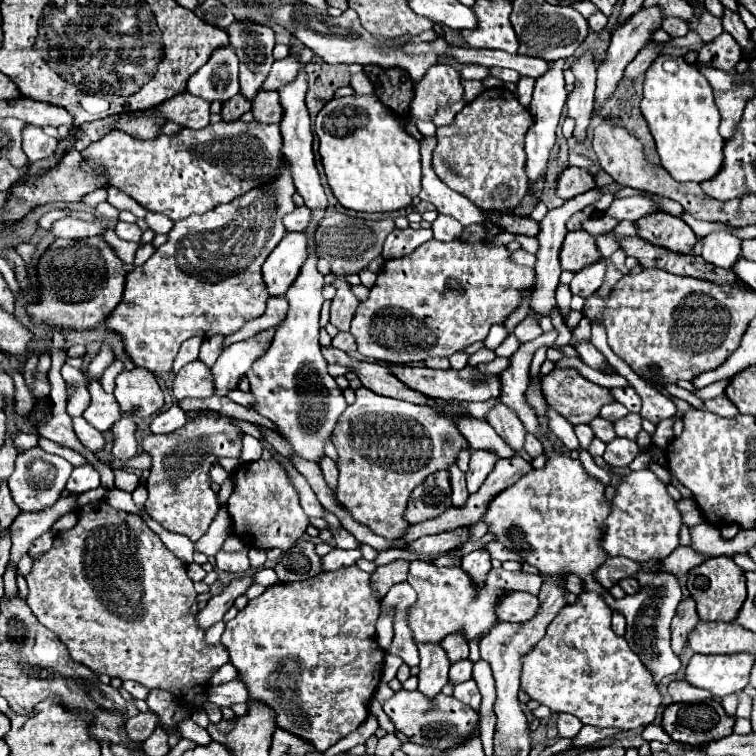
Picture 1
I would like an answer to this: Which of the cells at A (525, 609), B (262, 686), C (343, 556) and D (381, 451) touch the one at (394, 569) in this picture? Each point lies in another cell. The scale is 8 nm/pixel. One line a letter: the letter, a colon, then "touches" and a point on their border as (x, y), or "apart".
A: apart
B: touches (372, 589)
C: apart
D: apart

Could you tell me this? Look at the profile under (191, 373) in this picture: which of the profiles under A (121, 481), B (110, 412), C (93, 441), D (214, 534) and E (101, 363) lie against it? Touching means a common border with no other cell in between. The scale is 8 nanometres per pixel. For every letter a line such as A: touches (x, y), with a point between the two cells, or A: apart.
A: apart
B: apart
C: apart
D: apart
E: apart

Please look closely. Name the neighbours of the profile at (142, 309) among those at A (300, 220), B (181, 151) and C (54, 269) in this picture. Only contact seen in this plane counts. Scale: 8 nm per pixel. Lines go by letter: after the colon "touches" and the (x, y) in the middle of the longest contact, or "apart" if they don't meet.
A: touches (284, 216)
B: touches (235, 198)
C: touches (121, 297)

